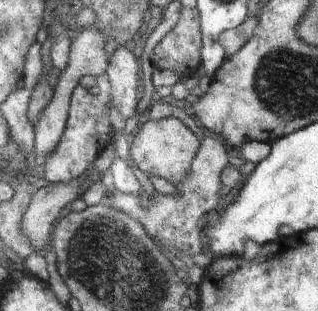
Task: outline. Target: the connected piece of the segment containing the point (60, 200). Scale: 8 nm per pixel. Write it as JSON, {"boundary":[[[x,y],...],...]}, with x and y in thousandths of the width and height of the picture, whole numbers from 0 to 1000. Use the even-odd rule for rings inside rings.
{"boundary":[[[261,572],[255,582],[233,579],[214,592],[154,592],[116,608],[101,627],[91,666],[69,704],[69,746],[101,794],[101,807],[110,807],[119,820],[132,820],[157,801],[154,781],[164,762],[164,736],[170,733],[186,682],[211,653],[242,640],[270,598],[270,582]]]}

